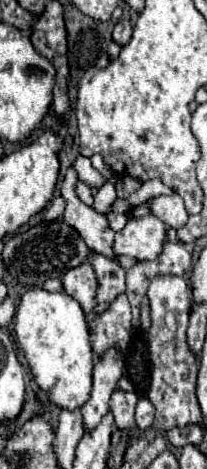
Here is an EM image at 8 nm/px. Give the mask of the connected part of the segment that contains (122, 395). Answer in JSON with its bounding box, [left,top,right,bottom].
[110,391,138,429]

